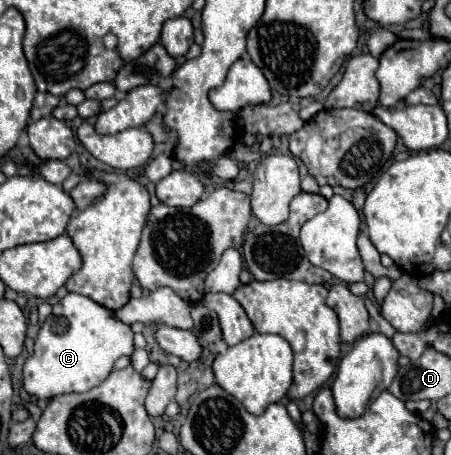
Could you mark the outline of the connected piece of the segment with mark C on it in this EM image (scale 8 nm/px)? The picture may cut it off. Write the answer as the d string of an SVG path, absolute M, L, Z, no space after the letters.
M68 293L52 307L50 317L40 327L34 351L22 367L22 385L30 395L44 401L66 393L86 393L112 373L118 357L132 355L132 337L130 325L120 323L112 311L80 293Z

